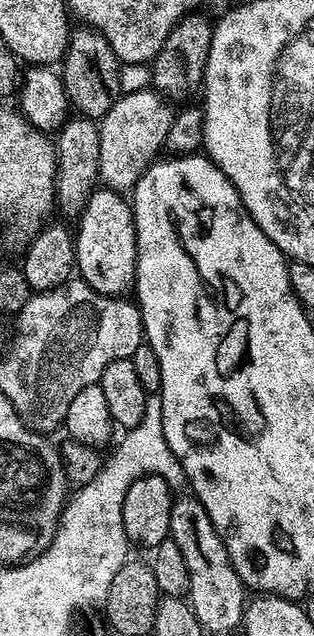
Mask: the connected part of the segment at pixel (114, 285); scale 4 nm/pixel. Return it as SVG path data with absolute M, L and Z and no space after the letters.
M112 189L94 191L76 224L77 231L75 227L76 274L99 294L114 297L128 296L137 281L137 230L133 224L133 209L121 199L124 198Z

